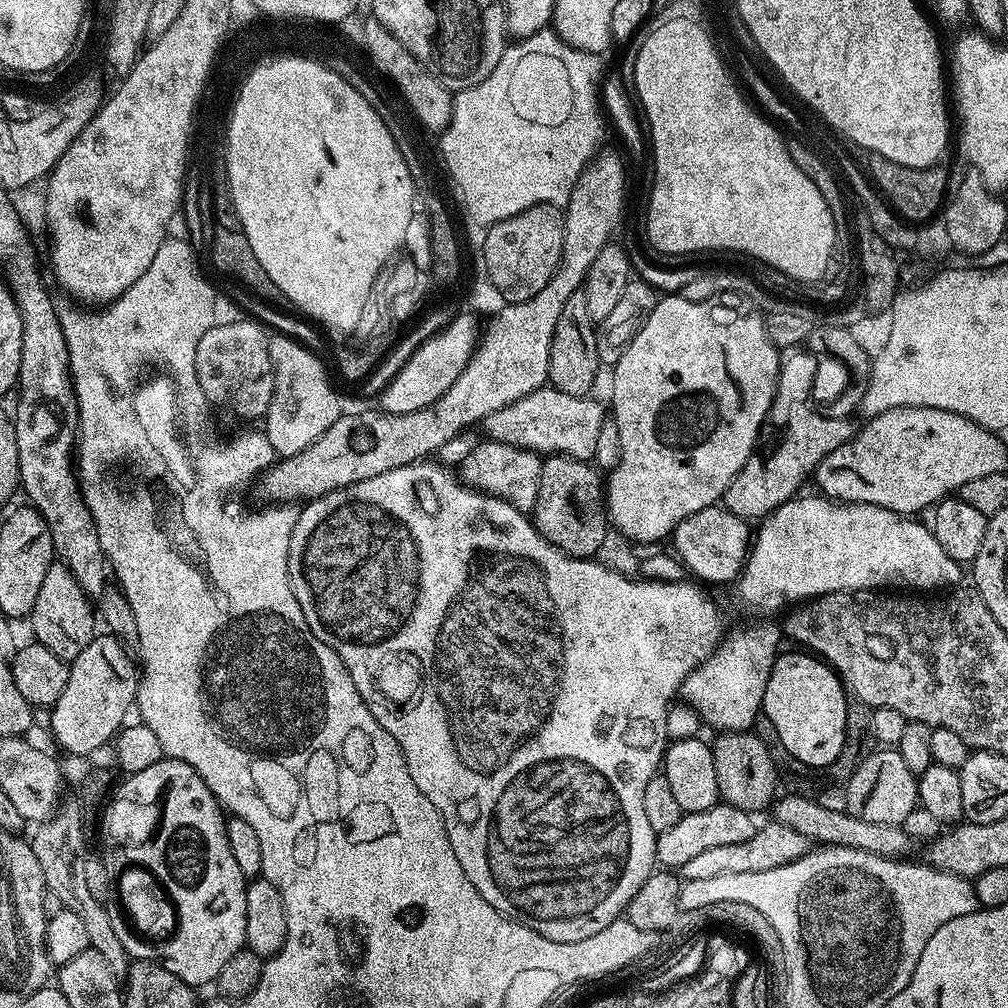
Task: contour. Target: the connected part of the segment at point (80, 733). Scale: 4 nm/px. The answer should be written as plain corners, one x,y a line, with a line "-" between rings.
93,635
82,654
71,661
66,690
56,700
52,712
52,732
68,752
88,756
111,741
125,723
124,715
134,700
138,672
132,669
129,649
122,647
115,635

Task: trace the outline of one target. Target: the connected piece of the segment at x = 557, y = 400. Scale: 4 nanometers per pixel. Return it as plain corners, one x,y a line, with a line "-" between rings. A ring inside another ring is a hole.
545,386
535,388
533,392
526,394
507,404
496,412
489,413
482,421
482,427
493,436
491,439
496,444
513,444
516,448
526,448
529,452
537,454
567,454
573,458
585,458
592,452
596,444
596,438
600,432
600,423
604,420
604,412
592,401
592,398
571,396
565,392
559,392
557,388

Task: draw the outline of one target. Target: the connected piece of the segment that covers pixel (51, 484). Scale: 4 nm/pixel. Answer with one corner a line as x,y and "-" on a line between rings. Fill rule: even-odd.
26,454
21,455
20,458
20,484
22,485
23,491
24,488
26,491
28,491
28,496
31,501
31,503
34,505
37,512
40,513
40,517
43,518
46,526
48,527
48,532
50,535
52,535
52,546
55,552
55,555
59,557
63,563
67,564
68,569
76,575
76,580
80,583
82,586
82,590
89,594
100,594
105,591
106,584
104,584
104,566
106,567
106,557
104,552
101,551
99,546
99,540
98,536
96,534
95,526
93,524
92,516
88,512
88,507
84,504
84,497
81,495
79,498
74,498
74,490
72,490
72,487
75,486
78,482
70,482
70,478
66,478
66,473
68,473
70,470
52,470
52,466
48,466
46,468
46,464
44,462
34,462
34,457
32,457
32,462
26,462

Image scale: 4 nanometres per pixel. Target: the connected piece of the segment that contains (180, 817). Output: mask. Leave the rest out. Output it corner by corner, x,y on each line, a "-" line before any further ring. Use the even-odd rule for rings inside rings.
162,758
154,766
146,766
146,770
125,775
123,779
115,785
106,808
108,836
133,860
133,865
148,869
155,876
175,908
178,921
174,935
159,945
158,962
170,974
178,974
182,982
211,985
222,966
246,944
246,877
238,862
234,862
225,809
185,760

